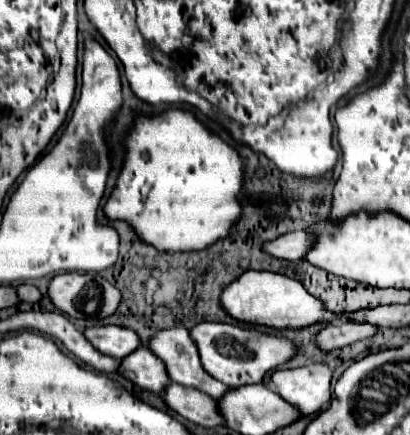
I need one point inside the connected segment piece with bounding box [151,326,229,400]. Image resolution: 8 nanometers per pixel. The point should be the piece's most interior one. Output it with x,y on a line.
175,347

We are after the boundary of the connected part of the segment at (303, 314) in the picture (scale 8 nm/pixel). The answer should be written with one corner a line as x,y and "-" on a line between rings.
247,270
241,278
231,282
223,290
221,304
227,310
227,314
231,314
237,320
263,324
277,330
303,328
313,322
321,322
321,320
329,322
335,318
335,314
327,312
317,298
313,298
309,292
305,292
303,286
297,284
297,280
287,278
283,274
259,272
259,270

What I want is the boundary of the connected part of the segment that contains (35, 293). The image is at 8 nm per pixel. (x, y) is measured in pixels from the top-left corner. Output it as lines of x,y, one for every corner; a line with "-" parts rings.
21,284
21,286
17,286
17,292
19,292
19,298
23,302
29,302
29,304
35,304
35,302
39,302
43,298
35,284

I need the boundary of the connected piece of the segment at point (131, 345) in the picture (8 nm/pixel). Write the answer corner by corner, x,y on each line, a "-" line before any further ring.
93,326
85,330
85,336
99,348
99,352
119,360
139,348
137,332
119,326

